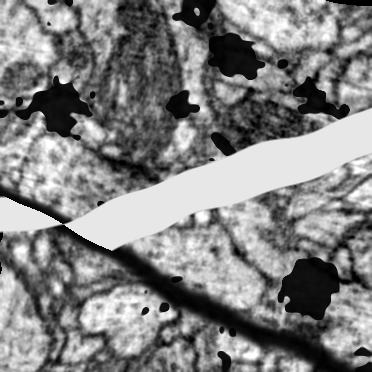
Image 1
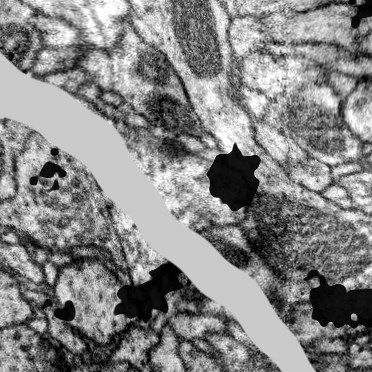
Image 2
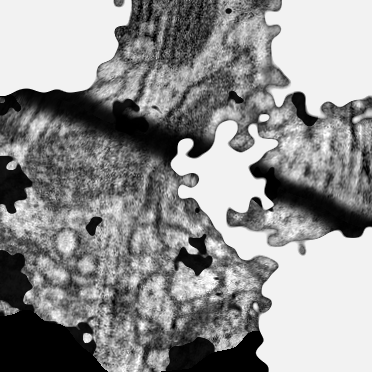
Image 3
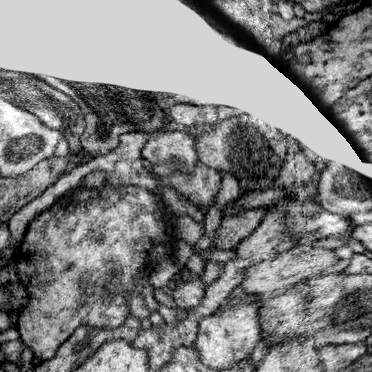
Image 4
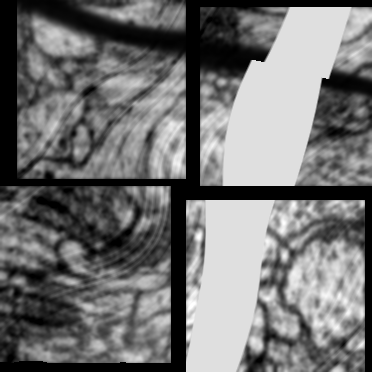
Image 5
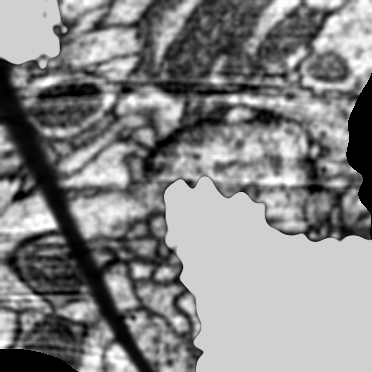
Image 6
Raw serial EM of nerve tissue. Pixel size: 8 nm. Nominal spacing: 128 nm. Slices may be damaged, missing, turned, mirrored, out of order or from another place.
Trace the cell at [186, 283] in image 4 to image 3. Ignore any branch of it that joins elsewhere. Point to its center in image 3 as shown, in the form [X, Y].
[215, 246]

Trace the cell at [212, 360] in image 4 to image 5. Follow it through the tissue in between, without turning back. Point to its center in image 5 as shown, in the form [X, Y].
[190, 307]

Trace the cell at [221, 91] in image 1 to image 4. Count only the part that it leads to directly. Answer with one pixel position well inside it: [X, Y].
[185, 114]

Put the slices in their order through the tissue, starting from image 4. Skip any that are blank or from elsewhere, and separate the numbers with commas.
4, 6, 1, 5, 2, 3

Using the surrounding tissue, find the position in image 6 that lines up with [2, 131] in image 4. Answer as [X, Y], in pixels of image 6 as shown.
[347, 54]

